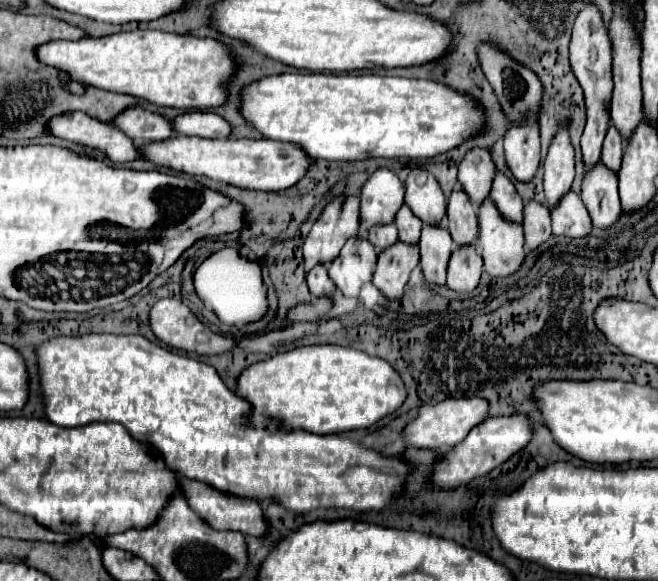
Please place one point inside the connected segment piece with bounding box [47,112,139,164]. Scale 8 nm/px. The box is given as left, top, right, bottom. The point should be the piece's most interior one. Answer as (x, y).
(74, 126)

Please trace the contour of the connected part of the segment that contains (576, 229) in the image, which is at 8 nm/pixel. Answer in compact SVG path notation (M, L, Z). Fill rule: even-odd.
M567 192L553 208L549 208L549 212L553 222L553 234L585 236L591 230L589 212L581 196L575 192Z

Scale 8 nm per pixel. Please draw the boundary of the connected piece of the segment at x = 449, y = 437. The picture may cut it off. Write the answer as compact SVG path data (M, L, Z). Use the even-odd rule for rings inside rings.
M449 398L433 406L419 408L415 420L411 420L403 428L403 440L413 448L437 448L449 450L457 446L473 426L477 426L483 418L487 418L487 404L483 398Z

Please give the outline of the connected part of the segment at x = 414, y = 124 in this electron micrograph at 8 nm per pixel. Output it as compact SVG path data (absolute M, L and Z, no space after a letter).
M275 74L241 88L241 116L263 138L297 144L313 160L365 160L365 158L431 158L459 146L483 128L483 108L465 94L457 94L429 80L391 78L375 74Z

